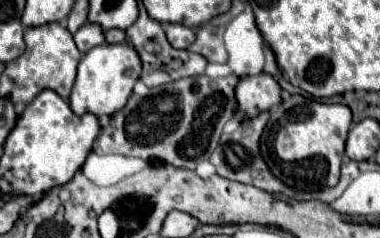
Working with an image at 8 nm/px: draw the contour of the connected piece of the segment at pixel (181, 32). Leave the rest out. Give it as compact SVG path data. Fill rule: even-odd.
M168 23L164 29L166 29L166 35L170 39L170 45L178 47L178 49L188 49L196 39L194 29L180 25L180 23Z

